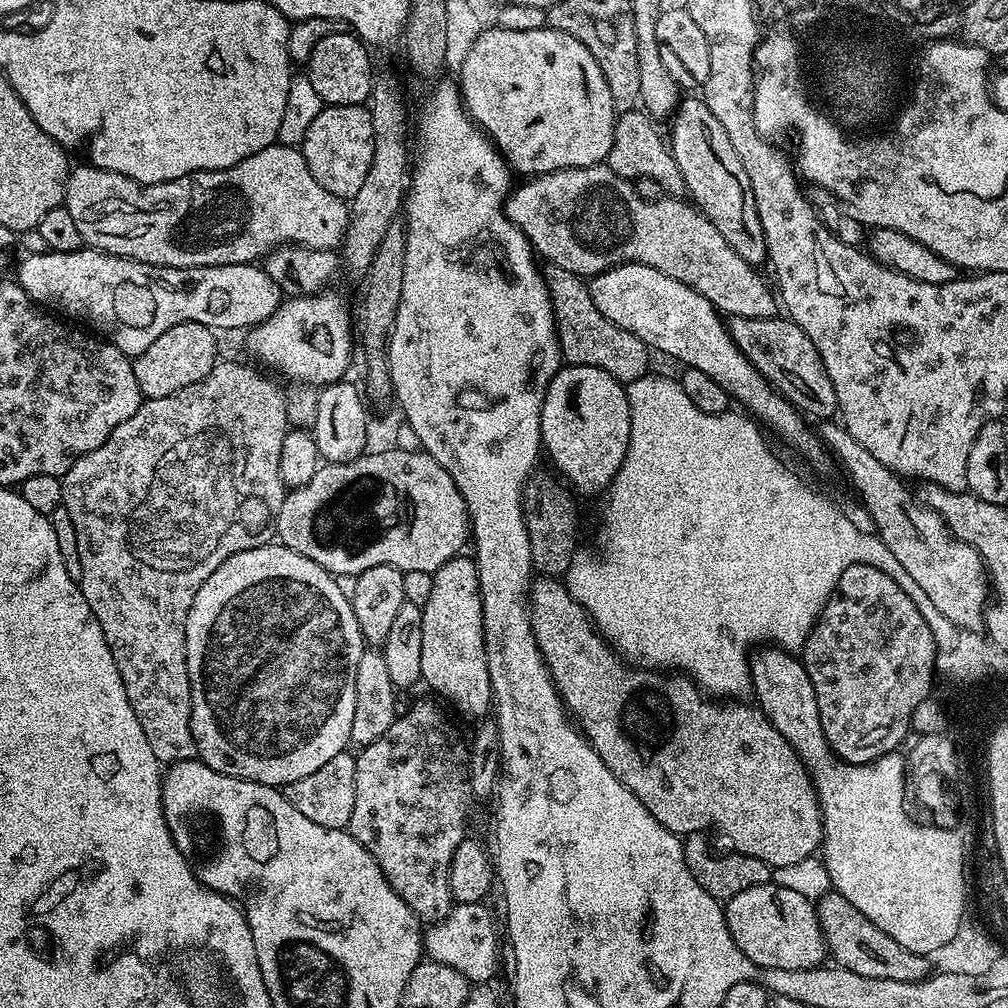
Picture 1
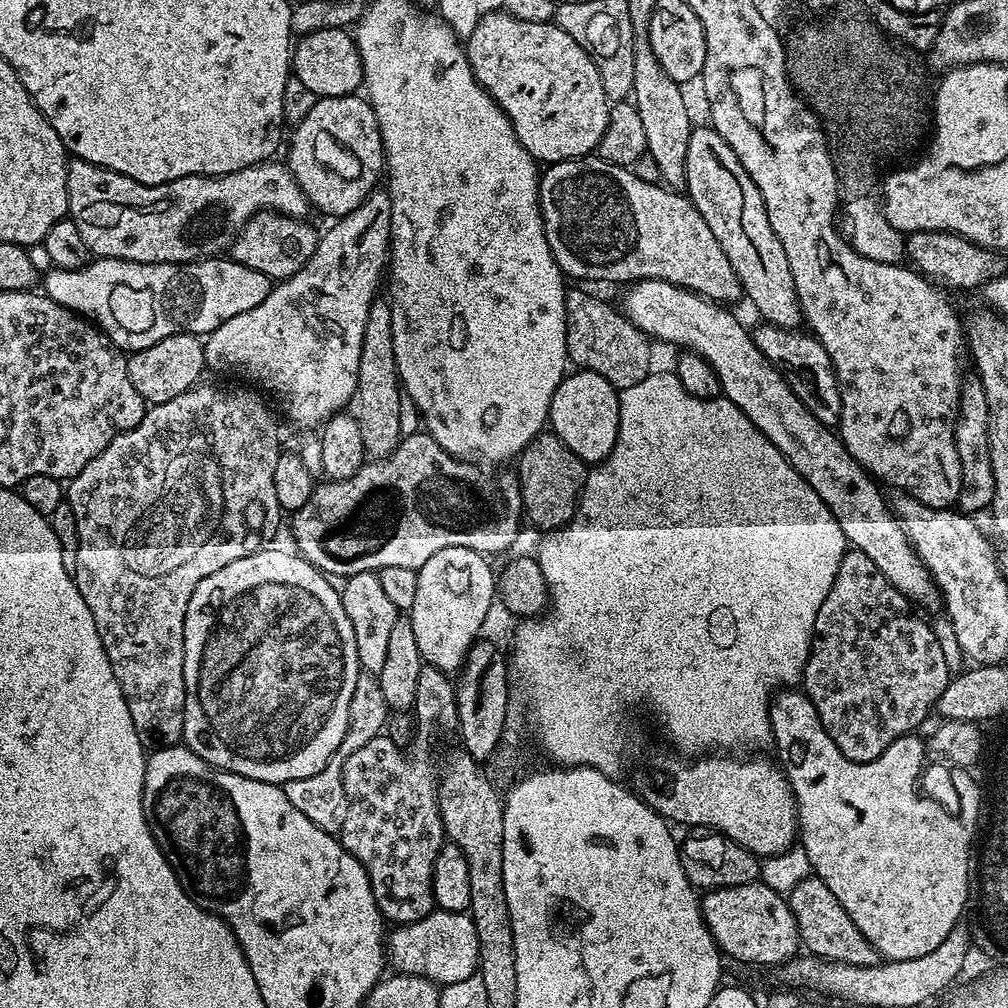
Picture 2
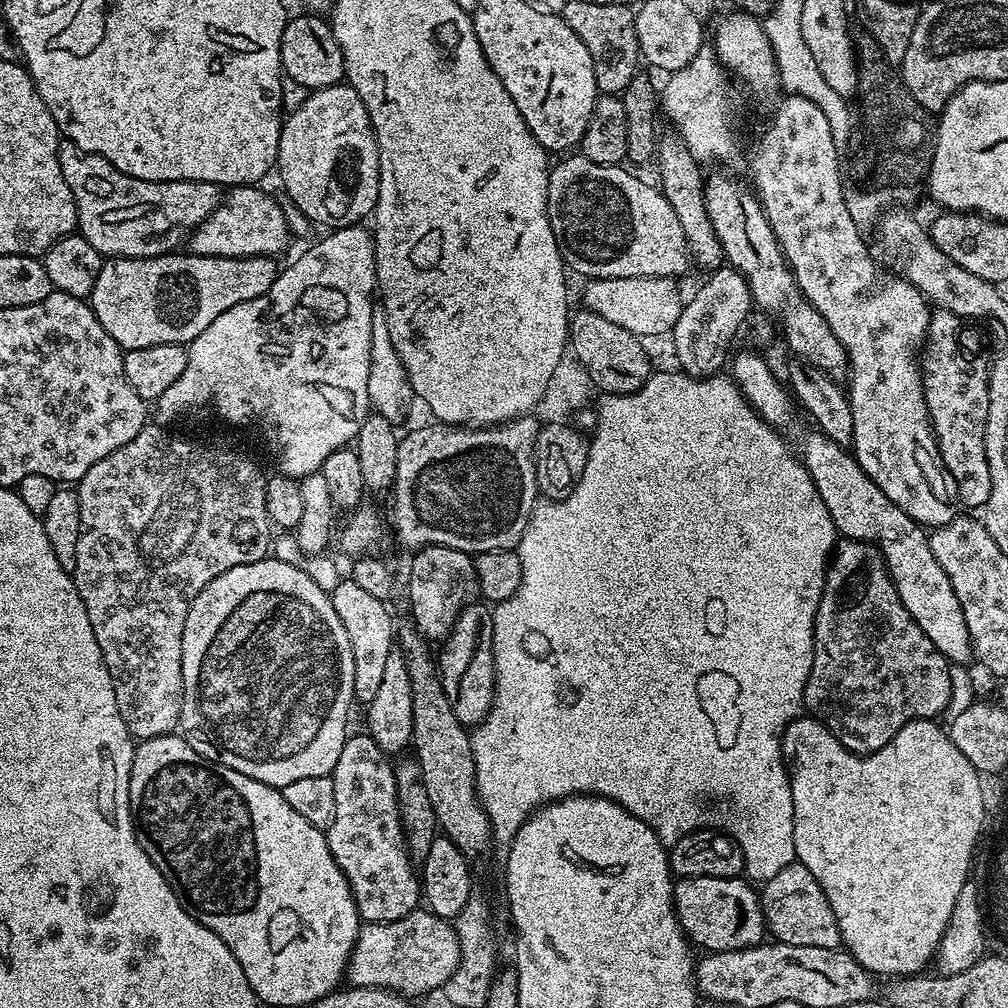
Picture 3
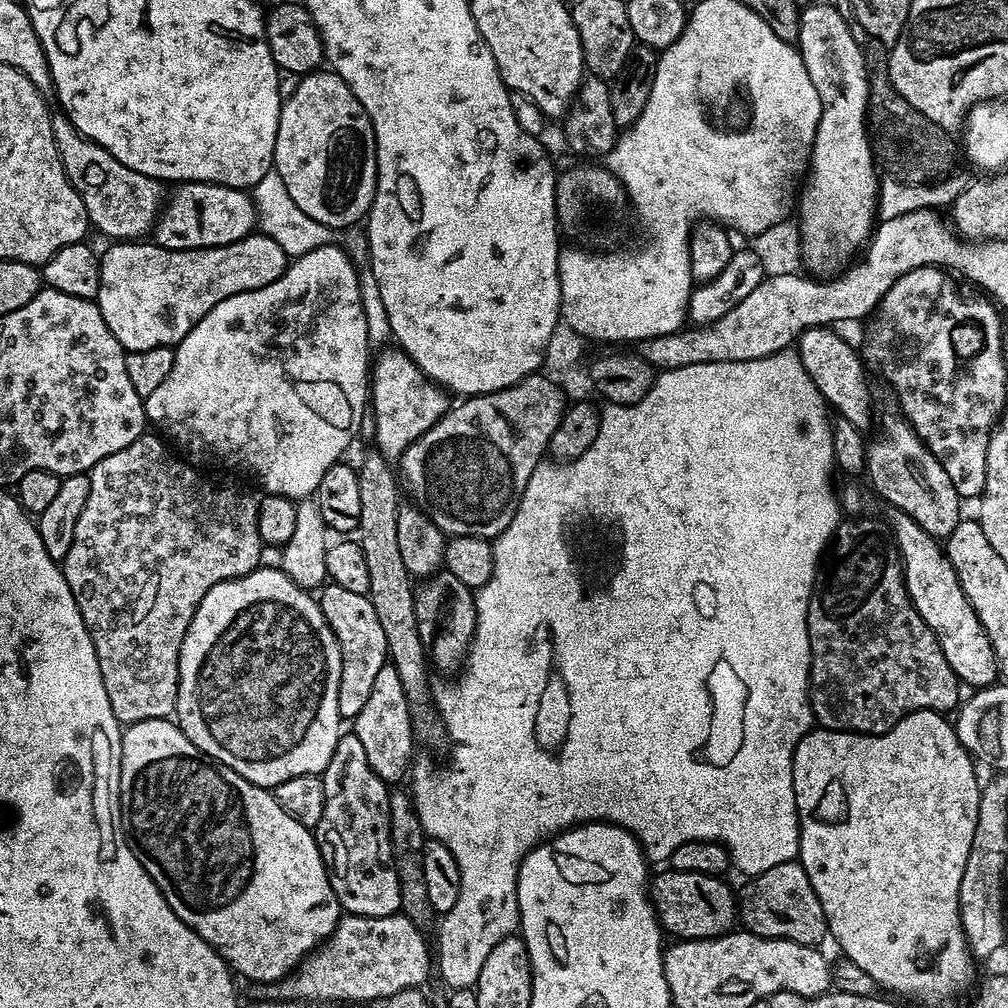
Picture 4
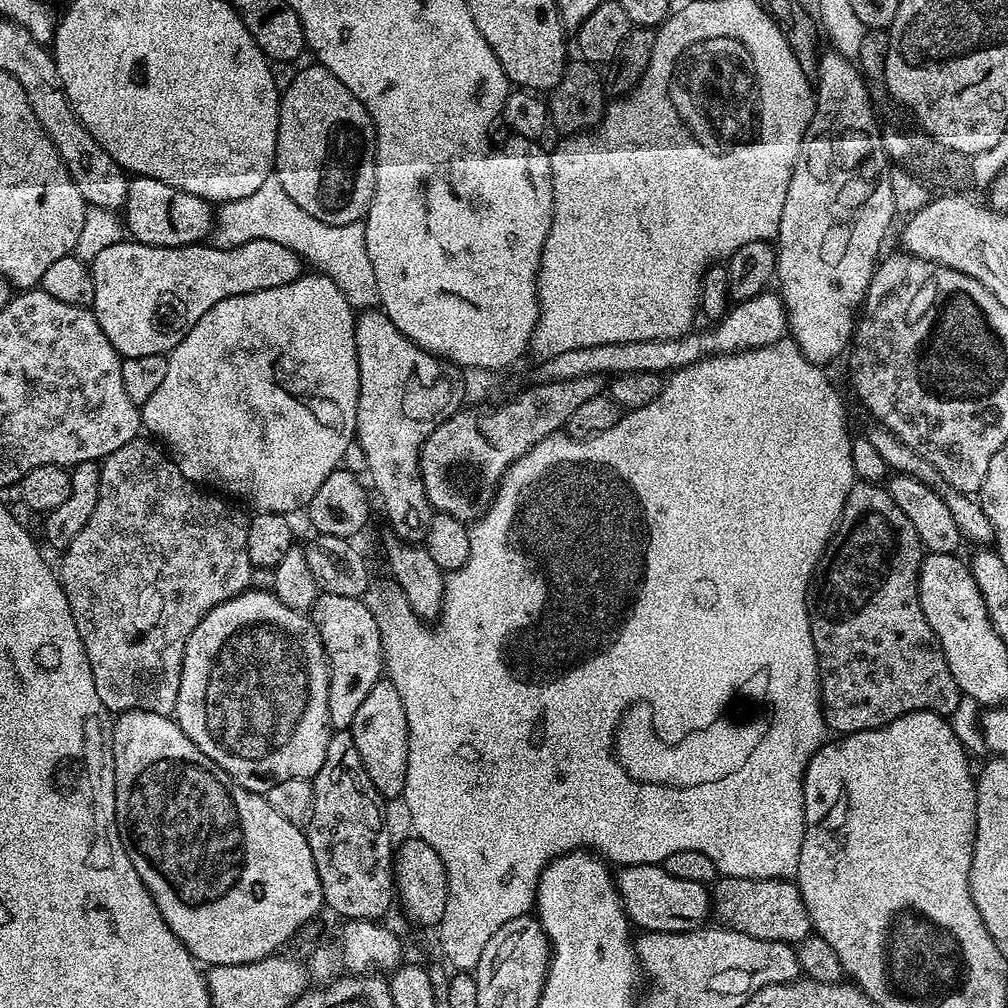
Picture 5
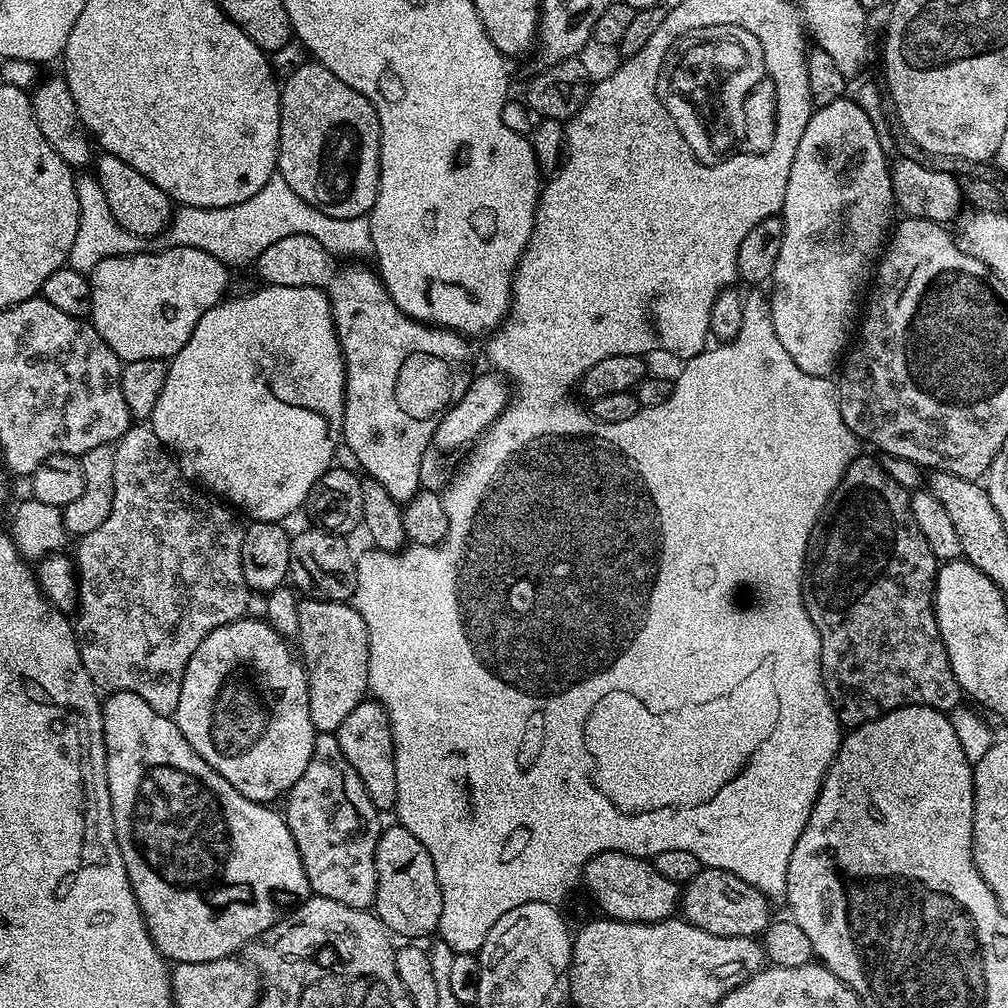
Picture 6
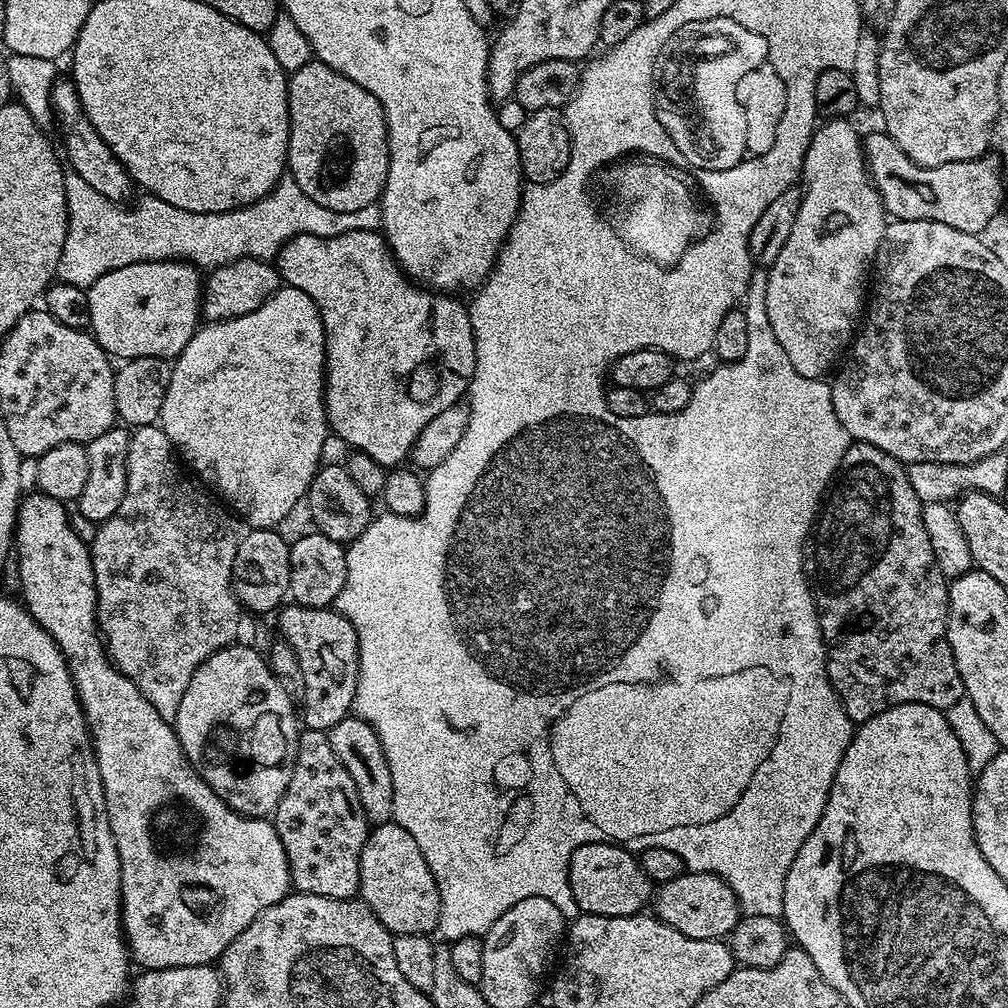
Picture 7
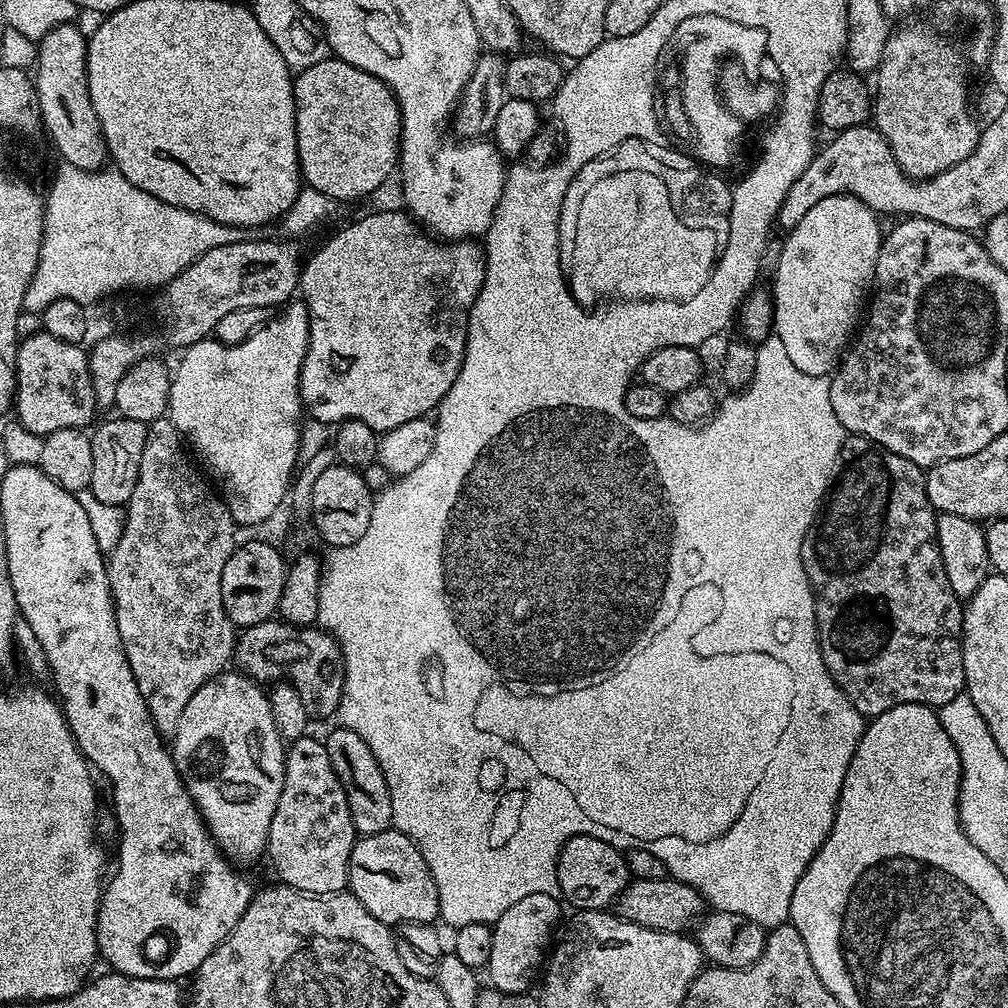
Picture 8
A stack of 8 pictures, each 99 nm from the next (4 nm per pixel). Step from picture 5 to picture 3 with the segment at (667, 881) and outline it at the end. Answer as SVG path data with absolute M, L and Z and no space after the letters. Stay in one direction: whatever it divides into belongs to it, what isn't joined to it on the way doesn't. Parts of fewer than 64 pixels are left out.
M693 876L677 879L672 886L672 905L685 936L697 949L704 948L700 950L705 953L751 948L754 944L765 943L766 925L760 893L747 879Z

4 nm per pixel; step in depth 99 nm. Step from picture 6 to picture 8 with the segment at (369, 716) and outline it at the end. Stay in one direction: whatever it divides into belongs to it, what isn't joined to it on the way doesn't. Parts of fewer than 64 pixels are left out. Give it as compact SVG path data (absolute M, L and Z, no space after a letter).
M336 726L329 736L323 737L326 754L330 754L330 762L334 766L334 774L338 774L338 782L342 782L342 790L346 790L346 802L350 806L350 818L354 822L360 836L382 834L392 828L392 807L390 806L390 790L386 786L386 778L382 774L382 766L378 766L378 758L354 734L354 730Z

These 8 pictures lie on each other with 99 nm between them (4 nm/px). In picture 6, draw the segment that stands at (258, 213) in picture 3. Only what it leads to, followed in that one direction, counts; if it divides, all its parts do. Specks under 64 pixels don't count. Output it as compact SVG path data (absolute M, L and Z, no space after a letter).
M101 151L94 160L94 175L100 184L102 194L106 194L106 202L110 205L110 214L122 226L122 230L130 230L130 234L151 238L165 231L174 211L174 202L150 178L138 174L134 166L126 166L122 158Z

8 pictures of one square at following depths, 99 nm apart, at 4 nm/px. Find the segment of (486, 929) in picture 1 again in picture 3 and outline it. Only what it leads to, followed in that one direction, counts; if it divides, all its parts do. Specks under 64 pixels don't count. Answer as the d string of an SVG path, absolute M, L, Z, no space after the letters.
M427 910L385 924L365 923L348 959L346 980L353 988L388 988L405 998L443 989L460 961L455 927Z

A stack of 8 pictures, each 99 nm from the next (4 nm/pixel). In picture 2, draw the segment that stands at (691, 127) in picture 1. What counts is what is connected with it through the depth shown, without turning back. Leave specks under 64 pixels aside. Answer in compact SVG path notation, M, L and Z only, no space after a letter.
M693 127L690 147L686 150L684 184L688 199L698 214L706 218L706 226L710 226L714 238L718 238L718 246L722 246L726 258L730 258L743 295L760 311L759 319L779 328L799 329L804 312L794 290L794 274L790 274L786 250L782 250L782 242L778 242L778 234L774 234L774 226L770 226L770 218L766 218L766 206L758 186L754 186L750 174L746 174L742 162L738 162L738 154L730 150L715 128Z

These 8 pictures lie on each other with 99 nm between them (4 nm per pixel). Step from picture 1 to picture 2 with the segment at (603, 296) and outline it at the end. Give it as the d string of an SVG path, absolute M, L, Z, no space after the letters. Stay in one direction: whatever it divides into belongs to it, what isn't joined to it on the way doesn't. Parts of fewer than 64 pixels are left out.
M638 280L628 290L622 305L622 311L628 321L653 341L665 340L668 344L677 344L677 349L693 352L694 355L710 362L714 374L718 374L723 399L734 402L734 406L738 406L738 410L742 410L742 414L746 414L746 418L754 422L756 429L788 459L790 466L794 466L794 470L802 474L804 481L818 494L818 498L822 498L822 502L826 502L830 514L834 514L834 518L842 526L842 534L848 539L849 545L855 551L866 554L866 558L870 558L870 562L874 562L874 566L882 570L892 587L897 588L913 605L921 609L932 608L935 604L937 607L941 598L934 578L906 538L886 496L884 500L883 494L880 493L881 485L869 476L865 468L860 467L850 450L846 450L839 435L829 425L818 422L818 418L814 418L810 410L806 410L806 406L796 397L794 390L790 390L786 378L768 361L766 354L758 350L752 332L744 329L743 322L732 310L717 301L704 299L697 292L680 288L677 284L665 280Z

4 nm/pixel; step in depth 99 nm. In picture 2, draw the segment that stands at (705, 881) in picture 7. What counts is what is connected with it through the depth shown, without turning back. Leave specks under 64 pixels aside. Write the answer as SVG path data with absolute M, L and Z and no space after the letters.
M816 875L807 876L798 882L798 886L787 893L786 899L800 931L800 943L811 955L821 956L823 960L846 962L859 968L881 963L882 957L876 947L866 942L862 930L854 926L854 918L842 910L842 902L834 898L830 886L826 886L826 882L822 882Z

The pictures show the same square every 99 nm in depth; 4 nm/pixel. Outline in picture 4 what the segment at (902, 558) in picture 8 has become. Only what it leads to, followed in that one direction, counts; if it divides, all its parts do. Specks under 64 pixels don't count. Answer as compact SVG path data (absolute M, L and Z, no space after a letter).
M864 519L841 523L812 589L808 603L808 650L812 666L808 696L819 727L881 736L903 716L918 710L951 713L961 703L962 685L954 670L950 670L950 662L946 662L934 630L926 626L922 614L912 604L904 581L904 564L891 535L882 524L880 529L878 521Z

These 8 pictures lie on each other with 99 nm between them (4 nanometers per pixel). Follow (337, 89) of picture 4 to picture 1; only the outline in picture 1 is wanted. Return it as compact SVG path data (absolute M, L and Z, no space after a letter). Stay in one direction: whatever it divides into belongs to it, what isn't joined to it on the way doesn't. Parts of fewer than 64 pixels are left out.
M359 104L326 106L318 118L314 118L310 130L306 130L302 151L310 166L310 174L314 174L314 178L318 178L318 182L322 182L322 186L335 196L341 196L345 202L351 201L358 194L362 182L366 182L374 158L372 115L367 107Z

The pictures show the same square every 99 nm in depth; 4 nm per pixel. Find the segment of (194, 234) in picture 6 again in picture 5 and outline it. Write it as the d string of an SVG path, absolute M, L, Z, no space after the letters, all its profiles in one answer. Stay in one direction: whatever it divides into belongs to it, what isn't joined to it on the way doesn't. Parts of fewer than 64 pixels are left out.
M274 174L268 176L258 190L250 194L250 198L230 200L215 209L210 240L217 248L233 248L255 240L278 242L294 250L303 261L314 264L319 273L331 278L353 309L372 310L380 303L374 266L366 249L363 221L344 223L342 226L320 222L286 194Z

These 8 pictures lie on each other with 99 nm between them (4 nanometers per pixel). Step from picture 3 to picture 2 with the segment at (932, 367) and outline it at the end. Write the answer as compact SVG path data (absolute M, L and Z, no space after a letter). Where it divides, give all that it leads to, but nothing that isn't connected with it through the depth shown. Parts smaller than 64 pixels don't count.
M979 378L965 379L960 389L960 407L954 421L958 458L962 466L962 486L956 499L959 511L977 514L989 507L996 493L994 466L990 462L990 434L988 433L988 407L986 390Z

